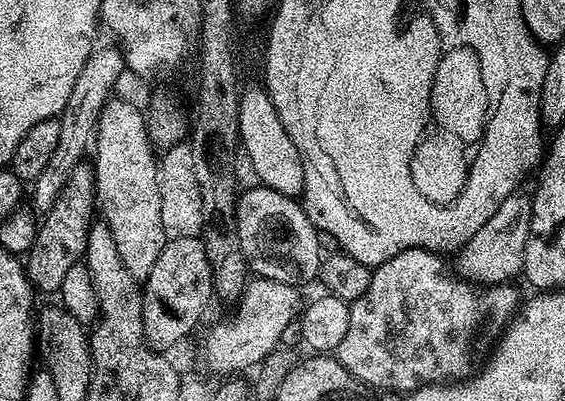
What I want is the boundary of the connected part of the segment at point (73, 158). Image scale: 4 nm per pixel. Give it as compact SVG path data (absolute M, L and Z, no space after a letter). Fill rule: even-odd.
M115 46L103 50L98 49L84 64L83 70L75 80L74 89L67 98L67 106L58 117L60 122L59 141L55 146L55 153L47 162L44 172L33 181L33 205L31 206L36 213L47 214L52 210L52 206L57 203L71 172L86 157L84 154L87 148L90 149L96 135L100 112L104 104L112 97L113 88L126 68L124 53Z

